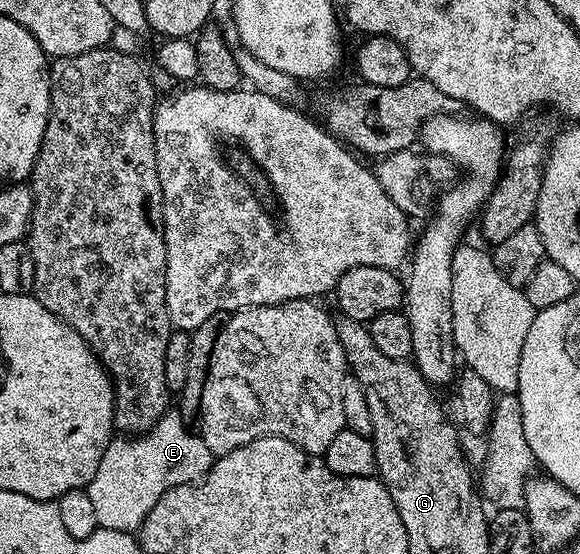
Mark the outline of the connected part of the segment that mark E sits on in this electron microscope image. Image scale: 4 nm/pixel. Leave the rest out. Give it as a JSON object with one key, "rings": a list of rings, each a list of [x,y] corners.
{"rings":[[[168,410],[150,430],[130,438],[112,439],[111,445],[101,454],[101,462],[97,462],[97,474],[87,483],[85,491],[89,494],[89,502],[93,502],[93,510],[97,513],[100,528],[121,530],[122,532],[138,533],[143,525],[143,519],[157,506],[161,494],[179,484],[189,484],[199,480],[211,469],[213,457],[209,446],[205,446],[203,437],[191,432],[188,421],[179,415],[178,411]]]}

